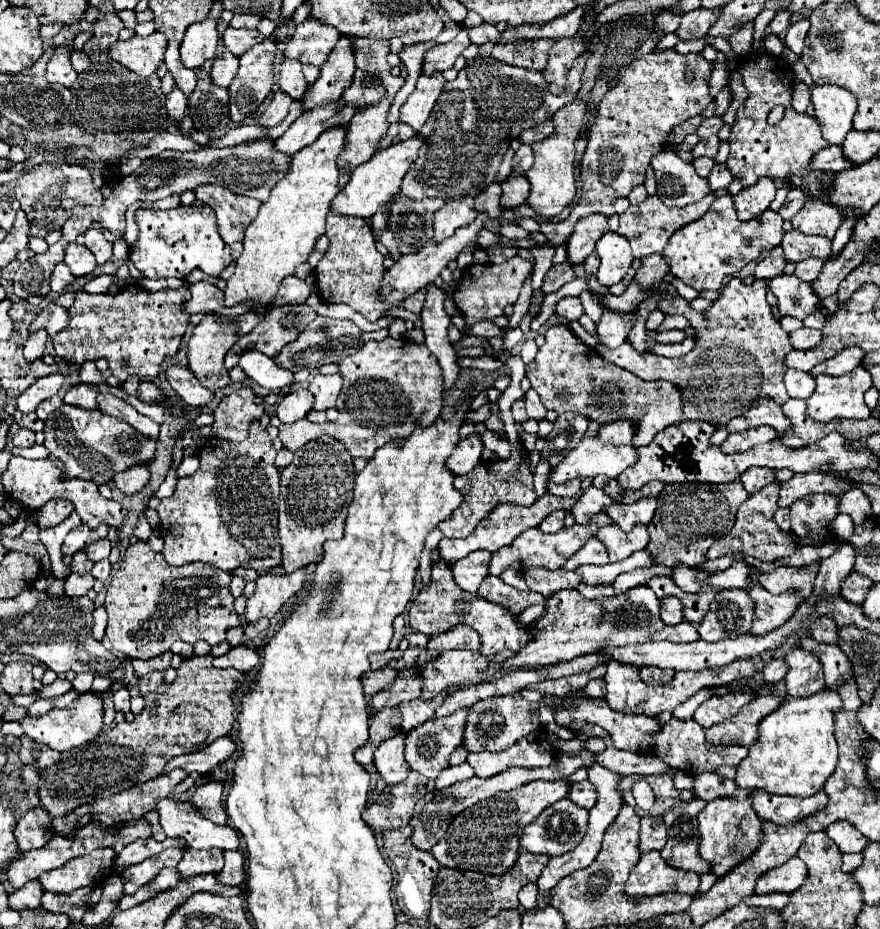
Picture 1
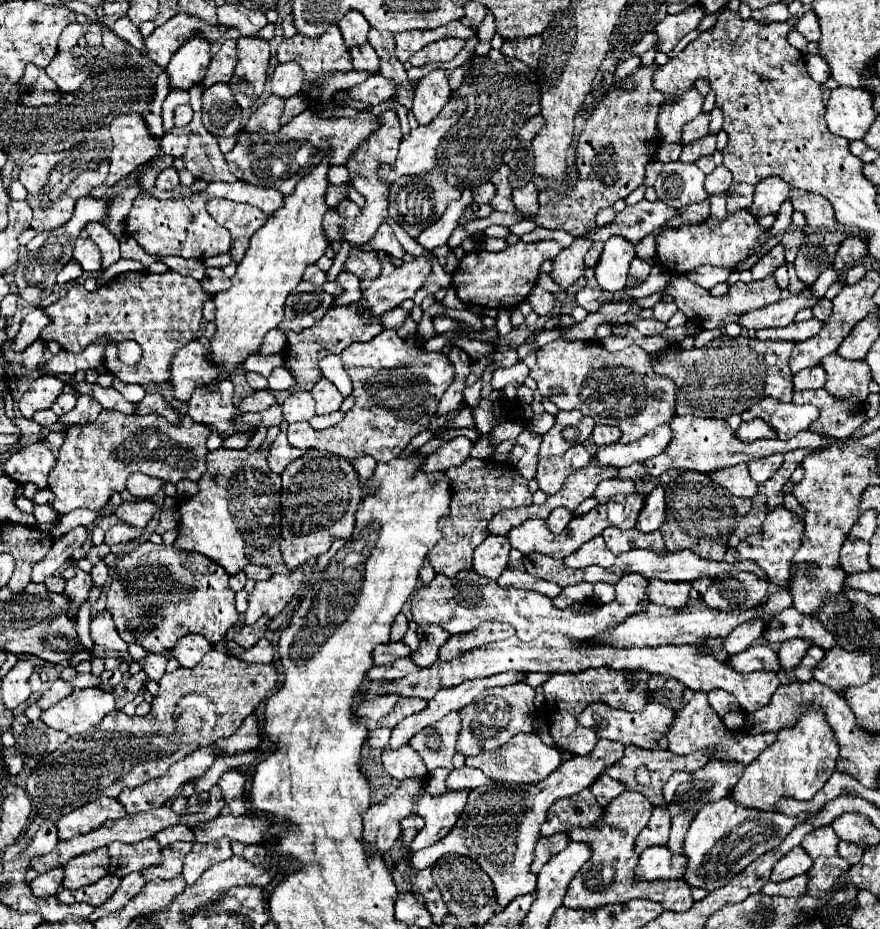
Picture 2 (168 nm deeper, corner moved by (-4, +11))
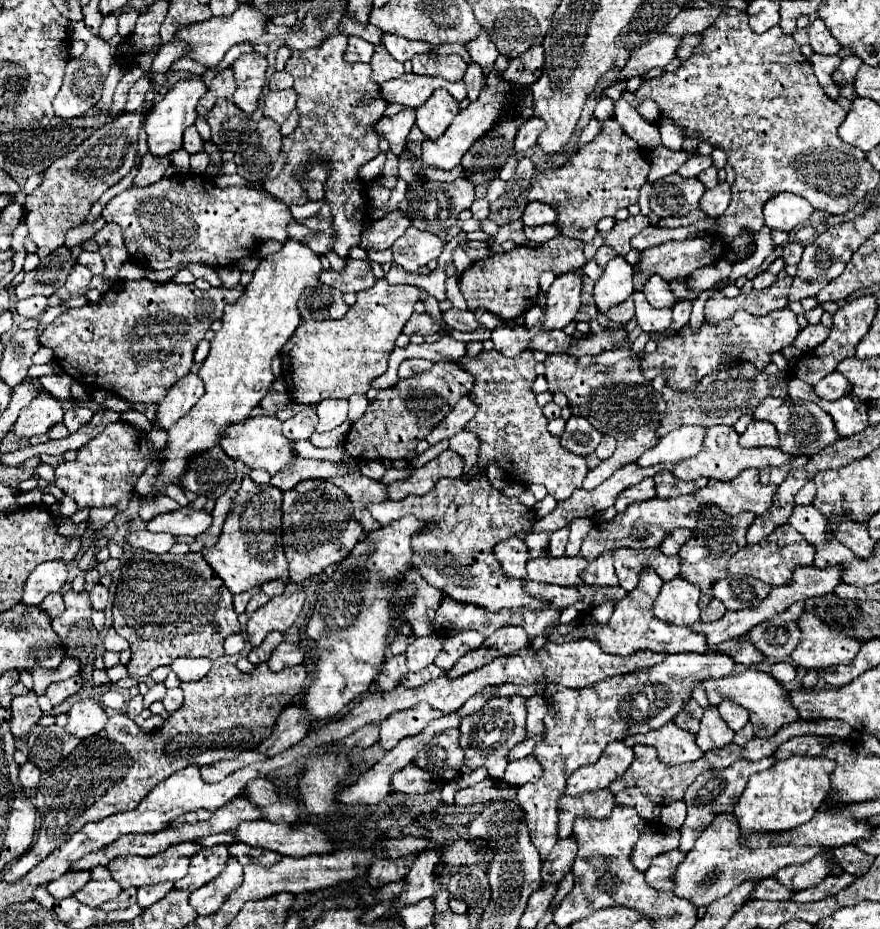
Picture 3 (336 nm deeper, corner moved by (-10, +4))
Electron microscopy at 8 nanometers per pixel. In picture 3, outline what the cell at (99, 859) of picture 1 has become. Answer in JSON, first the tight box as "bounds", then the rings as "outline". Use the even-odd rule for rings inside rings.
{"bounds":[75,866,121,906],"outline":[[[97,866],[97,870],[91,870],[91,880],[85,884],[83,890],[75,894],[75,898],[87,906],[101,906],[107,900],[113,900],[121,894],[121,886],[113,880],[107,868]]]}

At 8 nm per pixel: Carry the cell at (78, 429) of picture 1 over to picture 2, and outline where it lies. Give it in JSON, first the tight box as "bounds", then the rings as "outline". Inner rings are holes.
{"bounds":[49,411,211,515],"outline":[[[101,411],[93,423],[71,425],[63,431],[65,441],[59,447],[57,465],[49,473],[49,489],[55,495],[53,509],[61,515],[79,507],[99,509],[107,503],[111,493],[123,491],[127,475],[141,471],[163,481],[177,483],[181,479],[197,481],[205,469],[207,447],[205,441],[211,429],[195,423],[189,415],[181,423],[169,425],[165,417],[123,415],[119,411]]]}

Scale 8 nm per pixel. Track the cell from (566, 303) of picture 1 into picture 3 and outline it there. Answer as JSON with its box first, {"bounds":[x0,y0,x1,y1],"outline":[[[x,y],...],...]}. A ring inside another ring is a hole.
{"bounds":[605,298,635,326],"outline":[[[629,298],[629,300],[625,300],[621,306],[615,306],[613,310],[609,310],[609,314],[607,314],[605,318],[611,320],[611,322],[615,322],[615,324],[619,324],[619,326],[623,326],[623,324],[627,324],[633,316],[635,316],[633,298]]]}

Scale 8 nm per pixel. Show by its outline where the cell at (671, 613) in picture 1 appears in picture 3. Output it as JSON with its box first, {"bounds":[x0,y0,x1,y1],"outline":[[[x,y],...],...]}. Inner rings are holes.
{"bounds":[653,578,699,626],"outline":[[[685,578],[663,584],[661,594],[653,606],[653,616],[677,626],[693,626],[699,620],[699,588]]]}

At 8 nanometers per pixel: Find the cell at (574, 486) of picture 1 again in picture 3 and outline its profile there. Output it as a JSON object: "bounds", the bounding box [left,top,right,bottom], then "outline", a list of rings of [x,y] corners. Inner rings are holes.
{"bounds":[457,350,589,500],"outline":[[[491,350],[481,352],[473,360],[463,356],[457,360],[457,364],[477,378],[475,390],[469,394],[469,398],[479,410],[467,422],[465,430],[479,438],[479,474],[485,474],[487,464],[495,462],[509,474],[509,478],[519,478],[523,484],[543,484],[555,500],[567,500],[573,490],[581,488],[581,482],[589,472],[585,458],[569,454],[565,448],[561,448],[559,438],[549,434],[549,420],[545,418],[543,408],[537,404],[535,392],[531,390],[537,378],[533,352],[525,350],[517,358],[505,358],[503,354]]]}

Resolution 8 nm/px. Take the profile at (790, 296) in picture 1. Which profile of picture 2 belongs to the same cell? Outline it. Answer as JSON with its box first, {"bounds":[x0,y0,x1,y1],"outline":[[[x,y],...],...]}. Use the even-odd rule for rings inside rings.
{"bounds":[739,285,819,329],"outline":[[[805,285],[803,291],[789,295],[787,299],[779,299],[759,311],[749,311],[739,319],[743,329],[765,329],[765,327],[787,327],[793,323],[795,313],[803,307],[815,307],[819,299],[815,297],[811,285]]]}

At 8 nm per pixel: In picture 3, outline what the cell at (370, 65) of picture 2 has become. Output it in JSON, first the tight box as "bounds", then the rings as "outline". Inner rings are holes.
{"bounds":[345,36,375,62],"outline":[[[349,36],[347,50],[345,50],[345,60],[347,62],[369,62],[371,56],[373,56],[373,50],[375,50],[375,46],[365,42],[363,38]]]}

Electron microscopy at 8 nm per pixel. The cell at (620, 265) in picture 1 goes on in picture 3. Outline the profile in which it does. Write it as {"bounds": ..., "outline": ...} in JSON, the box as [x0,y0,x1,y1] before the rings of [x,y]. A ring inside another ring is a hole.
{"bounds":[593,256,633,314],"outline":[[[621,256],[613,258],[607,264],[601,280],[595,284],[593,290],[593,304],[599,314],[607,314],[609,308],[625,302],[633,294],[631,276],[633,268]]]}

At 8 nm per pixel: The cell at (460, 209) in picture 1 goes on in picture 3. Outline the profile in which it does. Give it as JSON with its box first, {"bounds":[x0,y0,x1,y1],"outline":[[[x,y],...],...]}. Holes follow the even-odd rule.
{"bounds":[391,226,443,272],"outline":[[[409,226],[409,230],[401,238],[397,238],[397,242],[393,242],[391,250],[393,250],[393,260],[399,266],[403,266],[407,272],[417,272],[421,266],[427,264],[429,270],[435,270],[437,268],[435,258],[439,258],[443,242],[431,232]]]}

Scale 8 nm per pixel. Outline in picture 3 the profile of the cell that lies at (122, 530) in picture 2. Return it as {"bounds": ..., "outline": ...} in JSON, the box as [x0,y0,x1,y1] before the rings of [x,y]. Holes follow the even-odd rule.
{"bounds":[127,530,177,554],"outline":[[[139,530],[139,532],[131,534],[127,540],[131,546],[143,548],[143,550],[153,552],[153,554],[165,554],[177,542],[177,538],[173,534],[155,534],[149,530]]]}

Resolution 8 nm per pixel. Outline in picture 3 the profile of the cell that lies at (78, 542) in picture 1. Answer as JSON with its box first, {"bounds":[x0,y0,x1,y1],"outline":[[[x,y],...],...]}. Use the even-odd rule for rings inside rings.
{"bounds":[21,562,67,606],"outline":[[[63,562],[41,564],[27,578],[21,604],[39,606],[47,594],[61,590],[61,586],[65,582],[67,582],[67,564],[63,564]]]}

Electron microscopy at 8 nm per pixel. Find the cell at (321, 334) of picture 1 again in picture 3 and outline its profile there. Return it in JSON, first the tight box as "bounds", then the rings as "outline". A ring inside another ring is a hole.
{"bounds":[403,312,449,336],"outline":[[[415,312],[415,314],[409,318],[409,322],[405,324],[405,330],[403,330],[403,334],[407,334],[407,336],[411,336],[411,334],[427,336],[427,334],[435,334],[435,332],[445,332],[445,334],[449,334],[449,328],[443,326],[441,322],[433,322],[433,318],[431,318],[427,312],[423,312],[423,314],[417,314],[417,312]]]}

